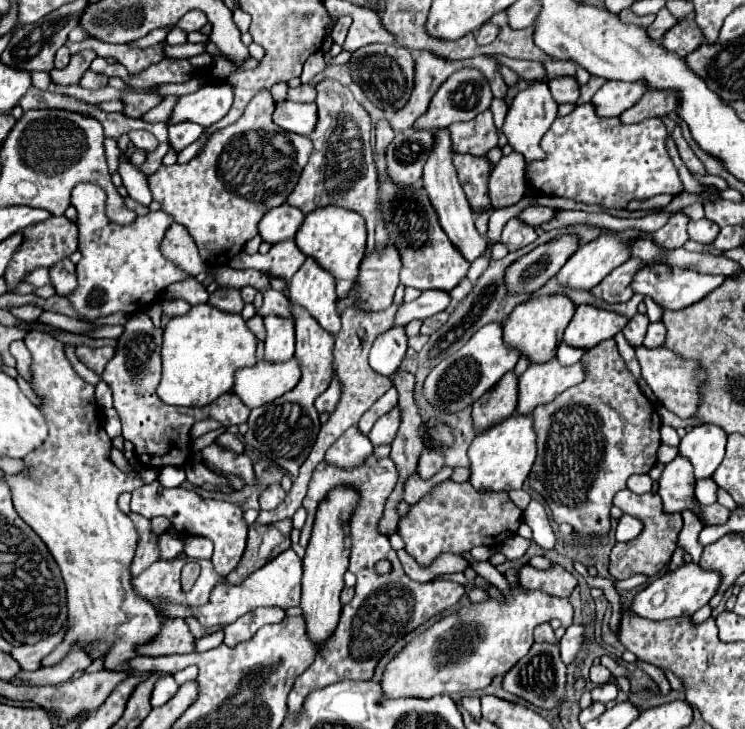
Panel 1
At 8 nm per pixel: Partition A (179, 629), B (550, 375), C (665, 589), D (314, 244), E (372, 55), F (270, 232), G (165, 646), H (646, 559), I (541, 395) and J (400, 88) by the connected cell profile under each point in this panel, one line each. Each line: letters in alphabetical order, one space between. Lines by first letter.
A G
B I
C
D
E J
F
H

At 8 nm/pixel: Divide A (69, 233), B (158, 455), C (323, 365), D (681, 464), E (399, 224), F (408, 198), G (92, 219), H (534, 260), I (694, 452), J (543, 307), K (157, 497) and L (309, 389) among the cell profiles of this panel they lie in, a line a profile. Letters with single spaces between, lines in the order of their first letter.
A
B
C L
D
E F
G
H
I
J
K

